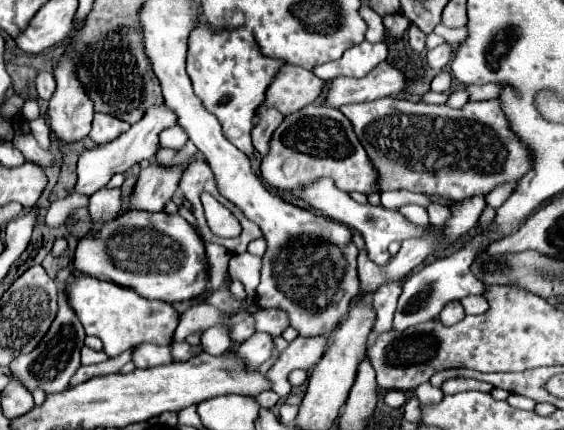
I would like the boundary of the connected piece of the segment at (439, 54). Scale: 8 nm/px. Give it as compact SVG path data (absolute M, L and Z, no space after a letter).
M442 43L440 47L428 51L428 55L426 55L428 67L432 67L432 69L442 69L442 67L446 67L446 65L452 61L452 53L454 53L454 49L452 49L452 45L448 45L448 43Z

